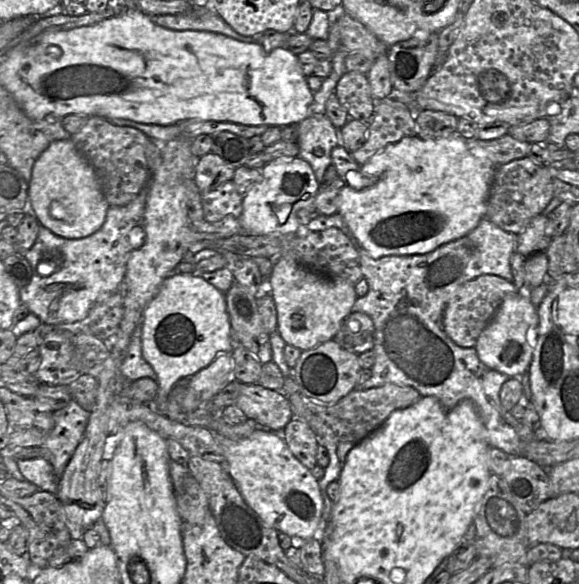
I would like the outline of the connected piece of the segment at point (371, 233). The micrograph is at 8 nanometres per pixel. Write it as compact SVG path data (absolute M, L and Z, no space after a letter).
M458 133L438 139L404 137L361 165L360 171L369 179L369 186L355 190L345 185L337 196L338 213L372 258L426 254L477 227L486 214L496 168L484 149L469 147L467 140Z

